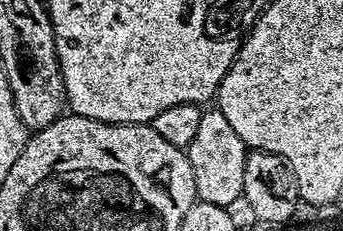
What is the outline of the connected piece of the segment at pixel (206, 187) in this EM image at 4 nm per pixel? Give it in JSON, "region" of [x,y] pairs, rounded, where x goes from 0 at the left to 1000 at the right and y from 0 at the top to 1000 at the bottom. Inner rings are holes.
{"region":[[[630,476],[589,481],[569,597],[551,619],[545,671],[557,701],[557,753],[569,753],[569,823],[583,879],[624,883],[665,905],[668,883],[708,853],[708,736],[720,736],[726,658],[708,597],[685,580],[685,558],[650,494]]]}

